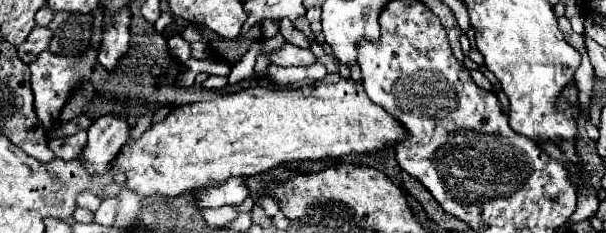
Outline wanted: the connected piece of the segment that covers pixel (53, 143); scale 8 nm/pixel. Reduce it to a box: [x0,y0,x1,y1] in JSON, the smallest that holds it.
[49,130,87,160]

